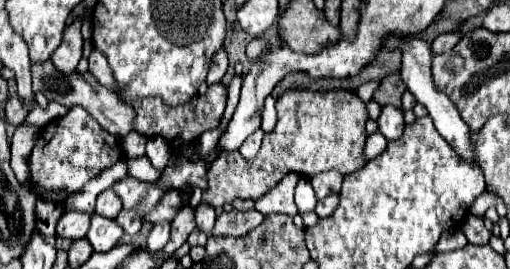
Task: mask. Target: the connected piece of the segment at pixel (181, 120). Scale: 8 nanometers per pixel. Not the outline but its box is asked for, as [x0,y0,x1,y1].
[126,82,228,152]

